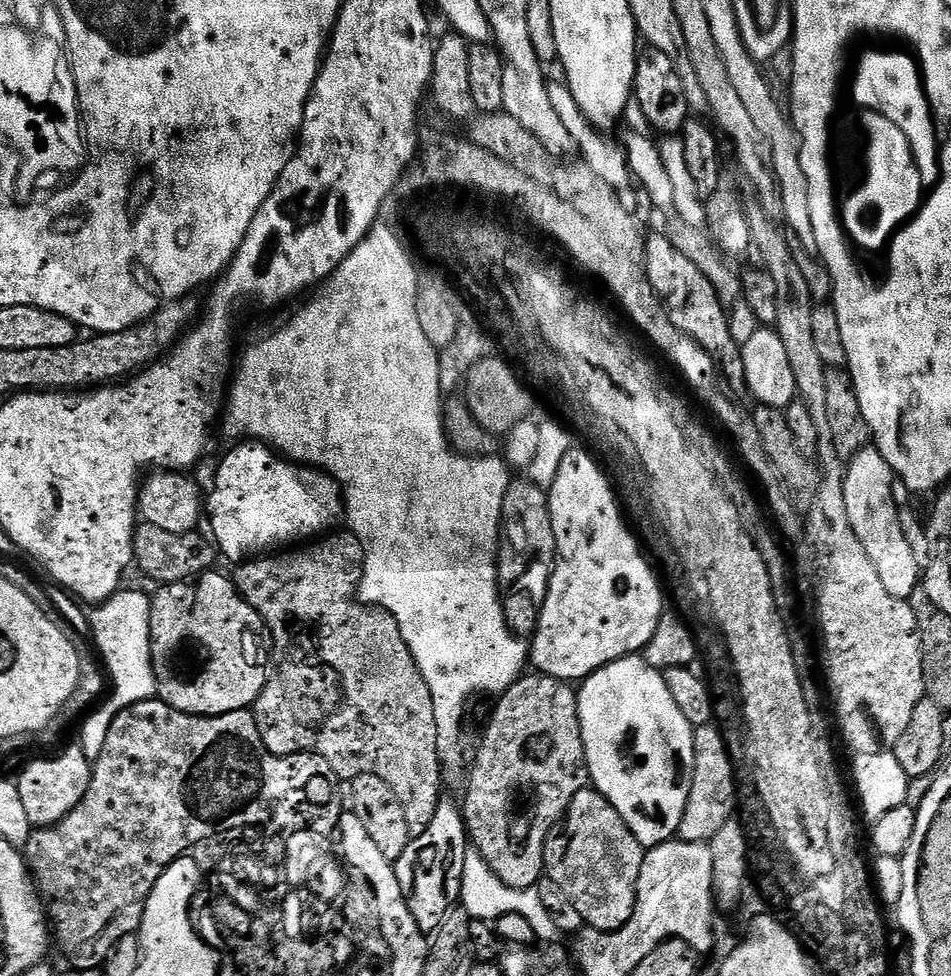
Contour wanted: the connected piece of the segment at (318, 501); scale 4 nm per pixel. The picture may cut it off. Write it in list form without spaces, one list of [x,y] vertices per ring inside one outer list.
[[[240,442],[232,446],[216,470],[212,493],[209,491],[206,496],[206,520],[212,523],[211,539],[223,559],[225,556],[235,562],[247,562],[261,554],[272,554],[285,546],[319,537],[335,529],[335,524],[339,520],[341,523],[345,512],[344,494],[334,477],[321,472],[319,468],[301,467],[299,463],[277,454],[263,442]]]

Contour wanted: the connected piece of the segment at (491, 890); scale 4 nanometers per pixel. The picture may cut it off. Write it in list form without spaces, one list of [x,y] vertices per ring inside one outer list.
[[[474,850],[465,851],[464,864],[459,868],[458,876],[460,876],[459,903],[468,911],[469,917],[473,921],[494,922],[502,914],[522,914],[522,918],[526,918],[526,922],[530,922],[530,926],[534,926],[537,941],[556,942],[561,939],[562,934],[558,930],[558,926],[554,926],[554,918],[550,918],[550,914],[546,914],[546,906],[542,906],[539,887],[511,888],[506,886],[502,882],[502,878],[498,878],[498,874],[494,874],[494,870],[490,870],[490,866],[484,861],[482,854],[478,854]]]

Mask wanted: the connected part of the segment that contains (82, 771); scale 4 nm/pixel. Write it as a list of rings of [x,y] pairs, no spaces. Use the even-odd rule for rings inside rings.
[[[68,748],[49,760],[36,760],[28,764],[16,784],[18,794],[22,798],[22,807],[26,809],[26,818],[36,828],[48,828],[57,824],[86,794],[92,777],[93,761],[80,748]]]

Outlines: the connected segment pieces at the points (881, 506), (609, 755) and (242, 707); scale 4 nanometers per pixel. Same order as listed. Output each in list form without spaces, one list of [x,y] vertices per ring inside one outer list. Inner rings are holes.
[[[875,446],[863,448],[846,464],[844,474],[846,514],[850,514],[850,526],[854,526],[858,542],[866,546],[866,554],[878,569],[879,578],[886,585],[886,590],[889,594],[894,594],[894,598],[911,601],[914,590],[921,587],[922,570],[902,530],[900,521],[902,508],[894,498],[894,482],[897,479],[890,462],[882,458],[882,454]]]
[[[633,654],[599,668],[578,688],[580,729],[586,750],[591,787],[612,803],[622,814],[626,826],[644,849],[656,848],[673,839],[680,831],[682,814],[686,814],[686,798],[690,798],[690,782],[694,774],[694,731],[682,710],[666,690],[664,673],[651,668],[643,655]]]
[[[211,570],[202,573],[191,582],[180,584],[166,584],[157,587],[156,596],[151,597],[152,609],[150,610],[150,650],[152,651],[152,669],[156,675],[156,696],[162,702],[166,702],[174,710],[185,712],[191,716],[221,716],[231,712],[243,712],[251,709],[256,700],[262,694],[262,690],[268,685],[270,675],[270,644],[266,639],[264,620],[254,609],[245,602],[236,589],[235,583],[228,580],[219,570]]]

